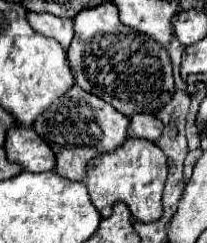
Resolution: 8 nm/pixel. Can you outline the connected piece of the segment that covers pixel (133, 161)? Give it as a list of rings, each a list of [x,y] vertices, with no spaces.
[[[128,138],[116,152],[96,156],[88,162],[88,192],[92,204],[102,218],[112,214],[116,202],[124,202],[138,222],[156,222],[162,216],[162,190],[168,176],[166,162],[164,152],[154,142],[144,142],[140,138]]]

